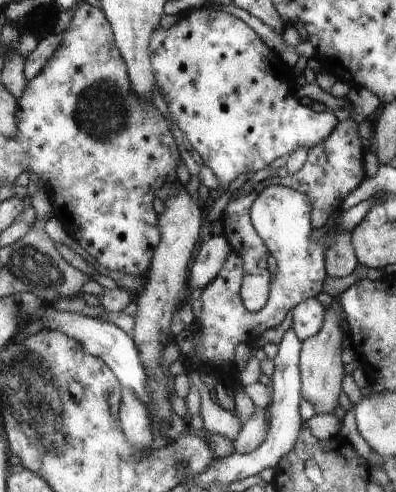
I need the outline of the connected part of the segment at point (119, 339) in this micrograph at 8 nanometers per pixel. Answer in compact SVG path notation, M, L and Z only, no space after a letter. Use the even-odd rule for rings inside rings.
M46 307L41 312L41 318L46 316L46 327L49 329L57 329L67 336L73 337L80 341L86 351L94 357L102 358L110 365L111 371L123 389L130 388L142 400L146 406L149 418L154 413L150 412L150 404L152 399L146 387L146 372L143 368L142 361L139 358L139 351L135 346L131 335L127 335L119 326L112 322L103 320L101 318L92 318L80 313L71 311L59 311L57 309Z

